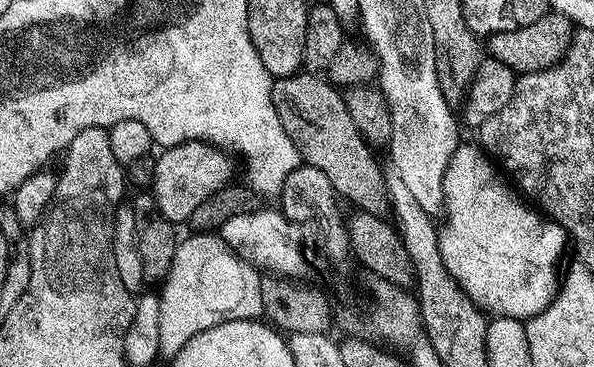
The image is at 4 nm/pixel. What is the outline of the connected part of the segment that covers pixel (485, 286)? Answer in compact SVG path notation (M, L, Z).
M459 144L444 172L446 223L441 223L438 231L444 267L448 268L456 284L467 293L484 315L523 320L535 318L540 312L544 312L544 308L548 308L548 304L558 292L560 285L558 261L561 260L566 246L568 250L567 230L553 218L523 201L519 191L504 177L495 159L491 158L481 145L473 145Z

